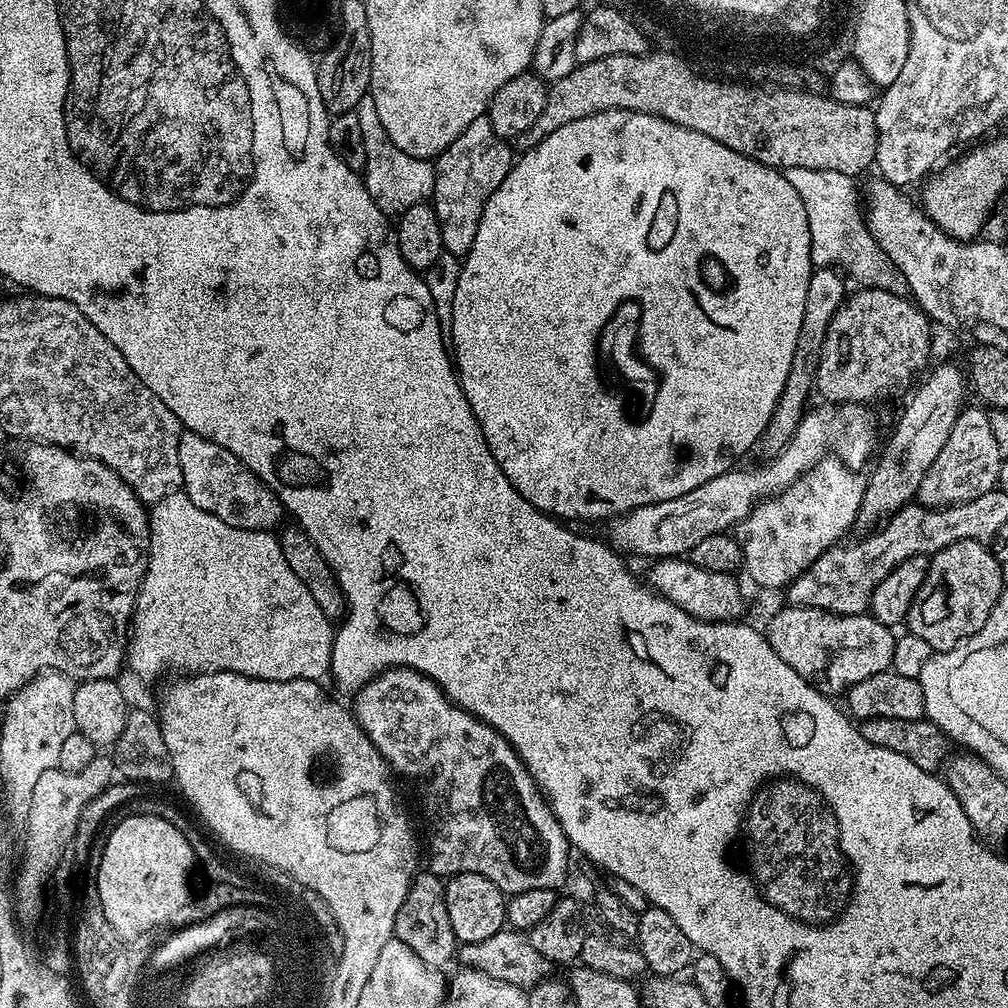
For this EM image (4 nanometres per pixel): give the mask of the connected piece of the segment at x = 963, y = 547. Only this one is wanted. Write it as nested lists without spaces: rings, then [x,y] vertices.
[[[958,540],[931,553],[924,585],[916,589],[912,605],[908,607],[907,631],[925,640],[936,652],[949,652],[957,644],[963,644],[968,637],[982,630],[982,626],[988,621],[988,616],[992,612],[992,607],[998,602],[1000,593],[1005,591],[1003,571],[1005,572],[1005,569],[995,554],[973,540]]]

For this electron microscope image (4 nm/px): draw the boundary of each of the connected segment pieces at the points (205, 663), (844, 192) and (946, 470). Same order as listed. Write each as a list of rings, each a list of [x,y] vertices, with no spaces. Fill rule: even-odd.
[[[184,490],[155,501],[156,509],[151,509],[151,553],[148,557],[148,573],[140,586],[136,600],[136,615],[130,633],[130,645],[126,653],[126,664],[133,668],[144,680],[152,680],[163,674],[167,668],[181,668],[184,674],[201,672],[243,672],[257,676],[259,680],[316,680],[329,671],[332,663],[333,621],[322,610],[316,595],[305,583],[303,577],[292,568],[279,539],[271,531],[259,528],[245,528],[235,523],[227,524],[223,515],[215,511],[207,512],[200,504],[195,504]]]
[[[789,168],[786,172],[790,186],[798,190],[802,206],[806,206],[806,218],[814,234],[820,232],[860,232],[856,240],[844,236],[841,240],[824,240],[813,243],[812,262],[817,269],[839,266],[849,281],[857,280],[860,288],[881,288],[899,296],[905,295],[906,285],[890,258],[876,244],[862,219],[862,210],[856,206],[856,183],[853,177],[839,173],[837,169]]]
[[[983,407],[980,408],[961,408],[950,436],[946,438],[942,450],[938,450],[934,464],[926,470],[920,483],[918,500],[924,507],[947,508],[950,504],[978,498],[997,487],[1002,449],[998,438],[994,438],[991,415]]]

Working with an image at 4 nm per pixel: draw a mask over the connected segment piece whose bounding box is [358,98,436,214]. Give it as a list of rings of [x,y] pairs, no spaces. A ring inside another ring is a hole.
[[[366,98],[358,109],[364,141],[363,159],[368,159],[368,169],[363,169],[362,179],[367,187],[368,194],[373,196],[381,209],[393,208],[396,214],[415,204],[425,203],[431,197],[436,185],[436,170],[431,159],[423,156],[411,156],[398,146],[392,144],[380,118],[378,110],[371,98]]]

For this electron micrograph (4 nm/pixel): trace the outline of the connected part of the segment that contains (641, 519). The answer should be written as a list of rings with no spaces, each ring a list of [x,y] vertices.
[[[837,404],[824,407],[828,408],[814,409],[815,407],[813,407],[811,410],[805,411],[804,417],[800,419],[798,430],[794,430],[794,438],[790,438],[790,442],[777,456],[767,457],[763,462],[760,462],[764,464],[758,465],[757,468],[752,468],[747,472],[746,469],[737,467],[735,470],[723,472],[721,476],[710,478],[710,482],[702,482],[702,486],[690,490],[690,494],[670,498],[666,502],[635,508],[633,512],[626,512],[615,517],[607,525],[607,527],[609,526],[608,536],[606,535],[607,543],[621,554],[633,552],[636,556],[652,556],[651,558],[684,558],[698,542],[701,542],[702,538],[727,533],[731,529],[731,524],[732,527],[739,525],[740,521],[750,514],[750,510],[756,504],[768,496],[777,496],[779,492],[786,490],[786,486],[793,484],[803,472],[813,468],[819,460],[823,460],[826,454],[836,450],[832,448],[838,447],[839,444],[839,459],[843,460],[849,468],[860,470],[860,467],[871,458],[872,451],[874,451],[873,456],[877,451],[876,424],[872,421],[871,414],[867,412],[869,409],[862,404]]]

